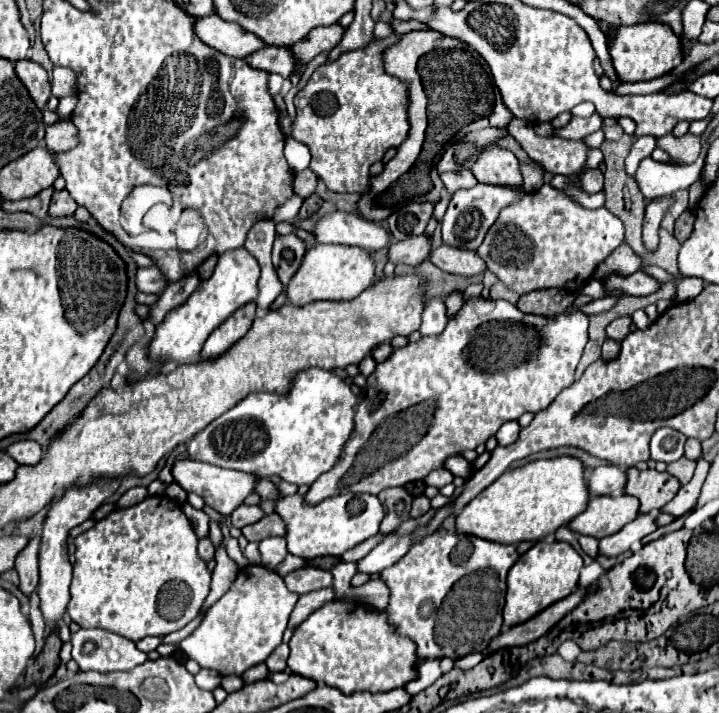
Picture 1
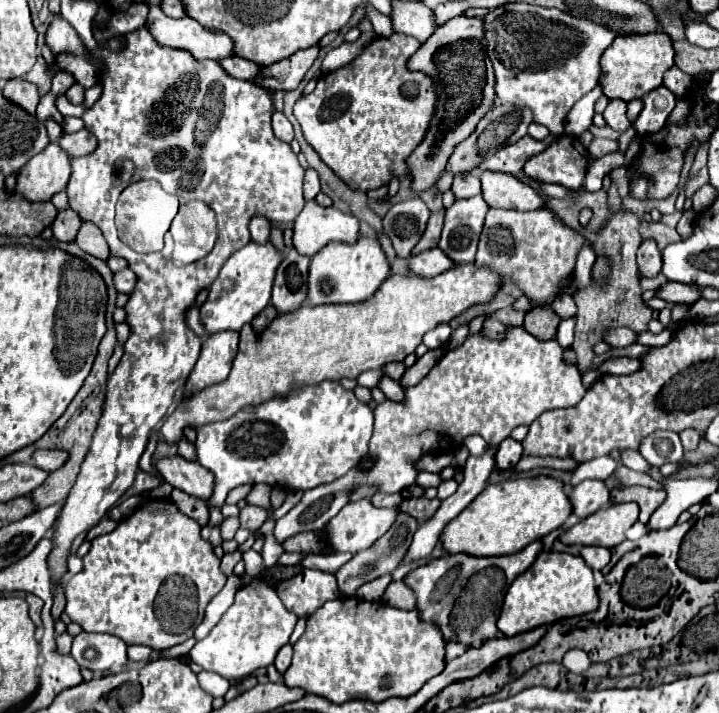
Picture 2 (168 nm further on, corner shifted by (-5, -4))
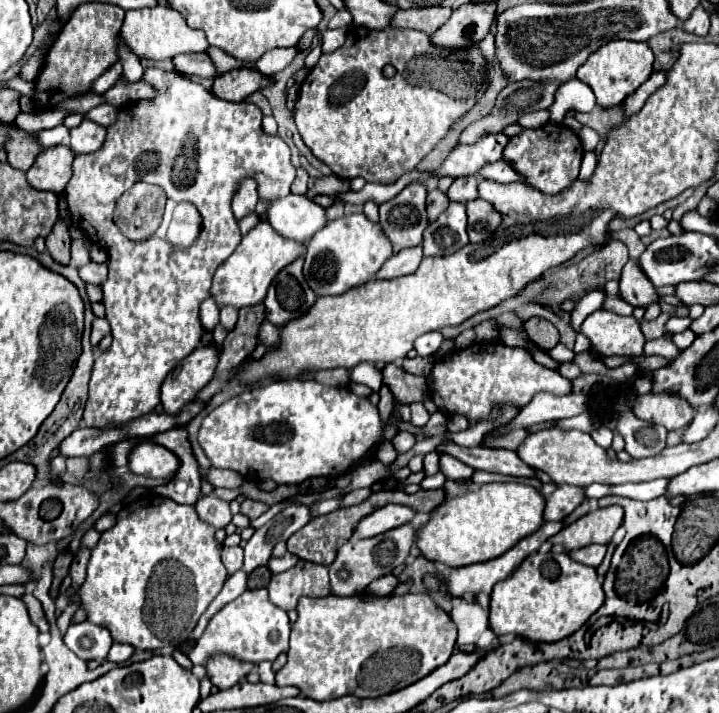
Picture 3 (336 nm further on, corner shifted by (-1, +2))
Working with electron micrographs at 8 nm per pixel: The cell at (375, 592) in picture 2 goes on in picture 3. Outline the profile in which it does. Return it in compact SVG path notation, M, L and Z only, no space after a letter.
M387 574L387 576L381 576L381 580L373 580L367 592L375 596L389 596L395 586L397 586L397 578L393 574Z

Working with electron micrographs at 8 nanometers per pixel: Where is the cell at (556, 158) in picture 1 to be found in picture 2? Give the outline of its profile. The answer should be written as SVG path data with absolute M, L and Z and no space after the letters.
M557 136L557 140L543 152L531 156L523 172L541 182L553 182L567 190L579 190L585 180L589 152L577 136Z

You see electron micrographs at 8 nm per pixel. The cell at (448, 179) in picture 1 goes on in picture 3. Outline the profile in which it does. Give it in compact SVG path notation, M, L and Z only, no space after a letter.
M461 176L461 178L455 178L451 188L447 190L447 196L453 200L453 202L469 202L469 200L475 200L477 198L477 184L479 184L479 178L477 176Z

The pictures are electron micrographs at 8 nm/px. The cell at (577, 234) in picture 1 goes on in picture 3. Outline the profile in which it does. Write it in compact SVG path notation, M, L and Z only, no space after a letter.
M481 198L467 202L467 216L469 216L467 232L471 244L487 240L501 226L501 216L497 214L497 210L493 210L493 206L489 206L489 202Z

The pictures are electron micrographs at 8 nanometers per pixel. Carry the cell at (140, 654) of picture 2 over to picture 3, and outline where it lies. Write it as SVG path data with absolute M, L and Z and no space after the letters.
M115 642L115 644L111 646L111 650L109 650L107 660L111 660L111 662L125 662L125 660L131 658L133 652L135 652L133 646L127 646L127 644L119 644L119 642Z

